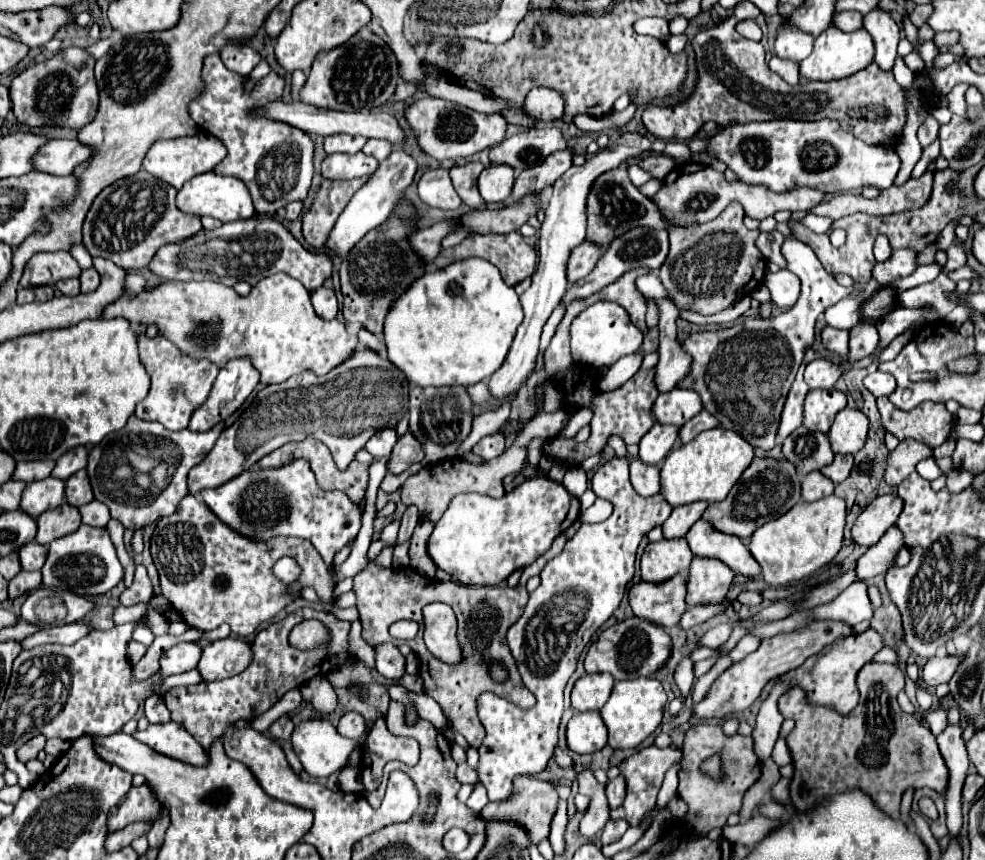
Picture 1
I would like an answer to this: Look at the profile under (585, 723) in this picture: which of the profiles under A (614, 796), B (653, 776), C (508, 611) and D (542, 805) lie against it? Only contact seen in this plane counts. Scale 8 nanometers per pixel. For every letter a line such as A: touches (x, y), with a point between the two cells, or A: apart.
A: apart
B: apart
C: apart
D: apart

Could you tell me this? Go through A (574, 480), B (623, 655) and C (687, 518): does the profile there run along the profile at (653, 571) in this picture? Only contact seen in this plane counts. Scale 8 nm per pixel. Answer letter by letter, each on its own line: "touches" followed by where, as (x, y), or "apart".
A: apart
B: apart
C: touches (673, 538)

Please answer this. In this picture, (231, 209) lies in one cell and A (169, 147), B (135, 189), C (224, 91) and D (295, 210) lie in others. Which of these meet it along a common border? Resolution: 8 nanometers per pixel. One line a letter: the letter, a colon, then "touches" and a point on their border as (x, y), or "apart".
A: touches (194, 176)
B: touches (181, 210)
C: touches (243, 183)
D: apart

